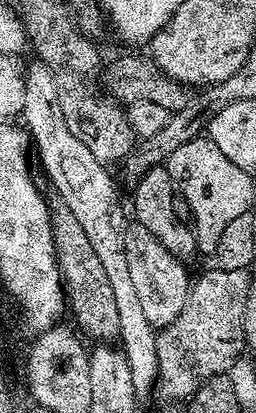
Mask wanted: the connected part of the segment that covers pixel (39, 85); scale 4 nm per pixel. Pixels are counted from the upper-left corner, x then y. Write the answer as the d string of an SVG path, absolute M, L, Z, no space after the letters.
M41 63L37 64L36 67L37 69L29 70L29 76L24 80L23 111L21 113L22 121L25 121L23 121L23 124L30 134L35 156L36 153L40 156L40 165L44 168L49 183L56 188L57 195L64 200L61 201L63 208L68 209L70 215L74 215L74 219L78 219L78 223L82 223L82 231L86 231L86 239L90 239L90 247L94 247L94 251L98 251L98 260L102 262L102 267L110 278L110 287L114 287L114 303L118 306L118 321L120 323L118 341L130 363L130 375L134 379L134 387L137 394L151 394L157 384L157 373L159 371L158 351L156 350L157 330L150 323L150 319L146 319L134 283L130 280L130 267L126 264L126 243L124 242L126 232L124 209L120 206L120 195L116 191L116 181L108 174L109 166L94 158L93 152L66 127L66 119L60 106L58 91L50 72Z

